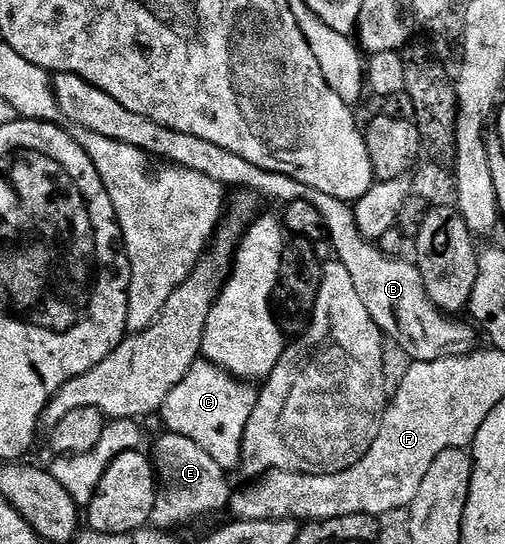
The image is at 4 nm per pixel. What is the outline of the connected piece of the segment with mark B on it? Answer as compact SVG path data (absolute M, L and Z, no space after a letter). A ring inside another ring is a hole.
M58 73L53 83L59 113L65 120L72 120L75 128L93 130L93 134L113 138L113 142L125 142L125 146L137 146L137 150L147 153L148 157L156 161L159 159L159 162L177 168L197 170L197 174L205 174L205 178L213 178L213 182L224 186L231 185L235 190L250 190L256 197L265 196L269 200L279 200L278 202L304 200L321 210L327 236L335 247L334 255L345 266L345 270L349 270L349 278L353 278L353 286L357 286L357 294L361 297L361 302L365 302L369 318L377 322L390 343L392 340L408 356L408 361L433 362L446 356L467 356L476 351L476 329L466 319L459 320L463 318L442 312L432 302L414 263L407 261L406 264L403 260L386 256L379 249L378 243L363 236L355 221L355 209L348 201L338 200L330 194L321 194L321 190L313 190L285 174L261 170L261 166L253 166L253 162L245 162L245 158L229 150L221 150L221 146L213 146L213 142L205 142L205 138L169 130L149 118L141 118L141 114L125 110L125 106L121 106L117 98L109 98L105 90L85 82L85 78L77 74Z

